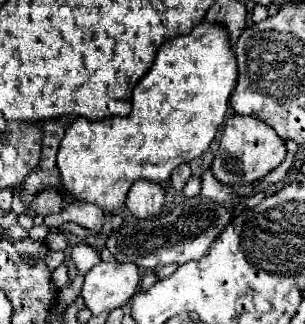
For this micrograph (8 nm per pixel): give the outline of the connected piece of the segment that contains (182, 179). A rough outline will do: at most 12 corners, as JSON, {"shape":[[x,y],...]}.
{"shape":[[188,164],[172,172],[170,186],[182,190],[190,178]]}

